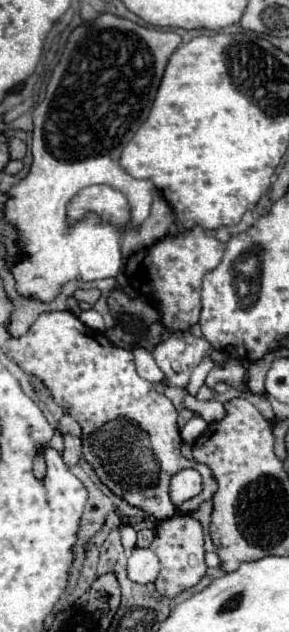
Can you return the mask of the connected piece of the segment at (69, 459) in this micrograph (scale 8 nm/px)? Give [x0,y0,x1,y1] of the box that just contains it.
[63,435,81,467]

